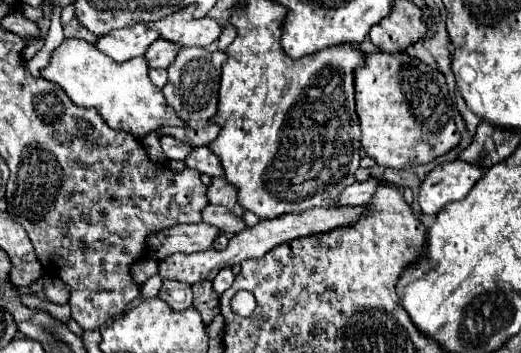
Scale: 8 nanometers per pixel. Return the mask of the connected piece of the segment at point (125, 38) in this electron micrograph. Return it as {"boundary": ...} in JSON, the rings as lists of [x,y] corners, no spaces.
{"boundary":[[[133,24],[129,28],[119,28],[103,34],[95,40],[95,48],[105,56],[123,62],[133,56],[143,56],[147,46],[159,38],[159,32],[147,28],[145,24]]]}

